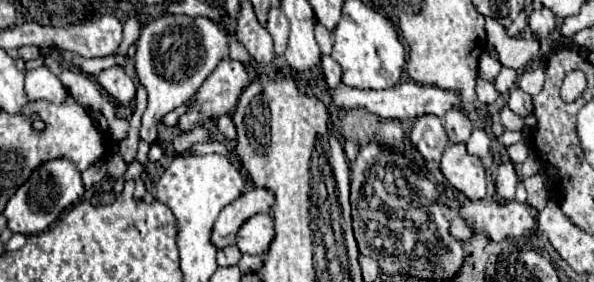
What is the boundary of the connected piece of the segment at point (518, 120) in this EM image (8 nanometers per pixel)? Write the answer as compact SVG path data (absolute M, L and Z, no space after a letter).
M504 105L504 107L500 109L500 113L498 113L498 121L500 121L508 131L520 131L522 125L524 125L522 117L518 117L516 113L512 113L512 111L508 109L508 105Z

